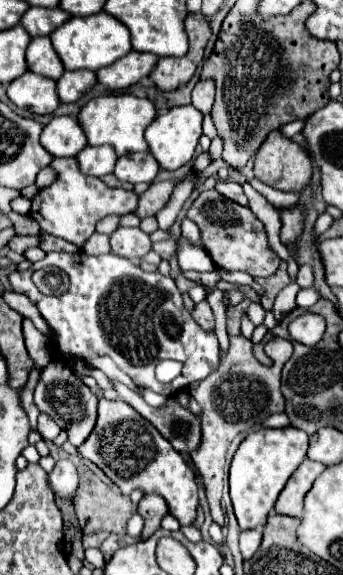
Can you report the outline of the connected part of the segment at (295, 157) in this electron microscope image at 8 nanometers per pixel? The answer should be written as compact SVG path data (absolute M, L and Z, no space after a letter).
M272 130L256 152L254 174L276 190L302 192L312 178L312 160L300 144Z

